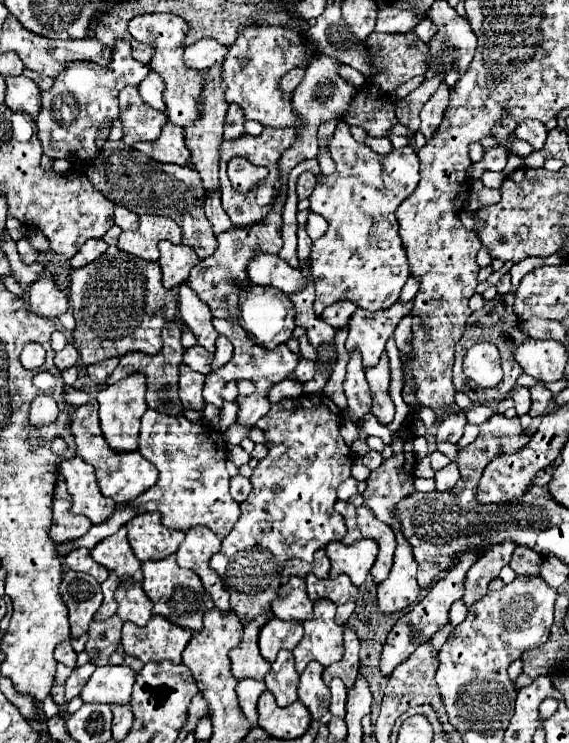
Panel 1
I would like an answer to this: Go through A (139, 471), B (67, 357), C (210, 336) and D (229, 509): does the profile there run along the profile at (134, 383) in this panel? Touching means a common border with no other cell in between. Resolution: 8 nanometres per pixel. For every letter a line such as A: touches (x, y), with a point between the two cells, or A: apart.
A: touches (103, 433)
B: apart
C: apart
D: touches (140, 428)

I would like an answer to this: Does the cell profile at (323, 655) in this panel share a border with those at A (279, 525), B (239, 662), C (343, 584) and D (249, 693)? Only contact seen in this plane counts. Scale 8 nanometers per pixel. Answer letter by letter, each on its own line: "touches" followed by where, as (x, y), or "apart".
A: apart
B: apart
C: touches (335, 609)
D: apart

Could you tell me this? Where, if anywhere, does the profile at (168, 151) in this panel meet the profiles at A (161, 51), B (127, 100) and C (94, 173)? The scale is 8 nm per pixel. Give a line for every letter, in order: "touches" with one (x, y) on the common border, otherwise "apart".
A: touches (176, 124)
B: touches (152, 140)
C: touches (156, 160)

